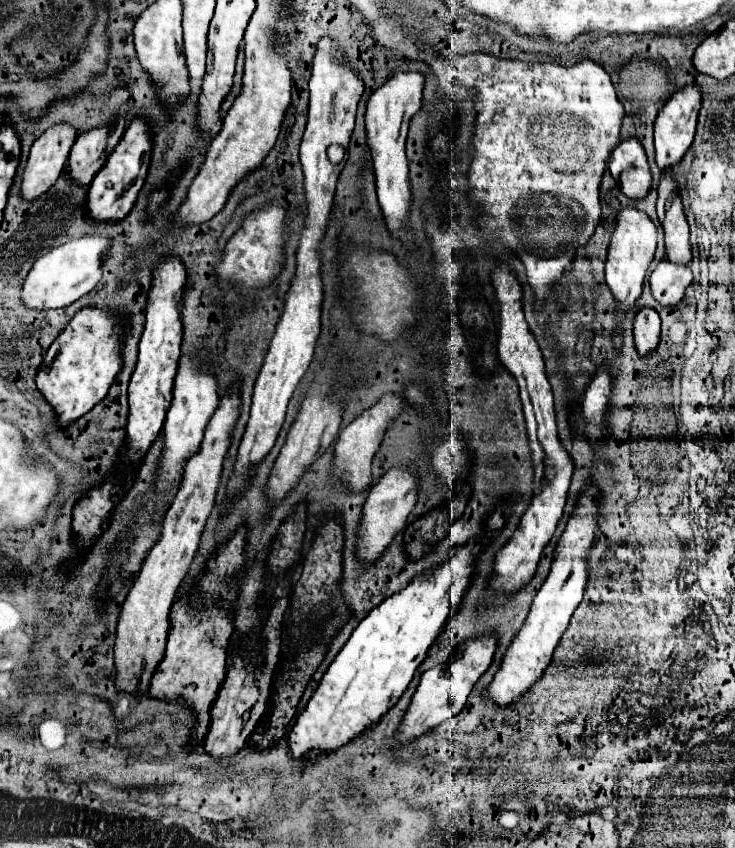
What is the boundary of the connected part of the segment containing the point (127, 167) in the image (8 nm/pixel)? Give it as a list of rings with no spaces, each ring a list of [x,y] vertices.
[[[134,120],[122,140],[118,142],[118,146],[114,148],[114,152],[108,156],[106,164],[102,166],[102,170],[94,176],[90,190],[88,190],[88,200],[86,200],[86,214],[90,220],[94,222],[120,222],[122,218],[128,216],[128,212],[132,210],[142,184],[146,180],[146,170],[148,170],[148,160],[150,160],[150,146],[152,146],[152,138],[150,138],[150,128],[144,120]]]

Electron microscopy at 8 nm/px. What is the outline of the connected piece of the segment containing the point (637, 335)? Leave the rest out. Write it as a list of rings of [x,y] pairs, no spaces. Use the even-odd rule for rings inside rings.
[[[644,308],[634,320],[634,340],[640,356],[650,356],[660,344],[660,316],[656,310]]]

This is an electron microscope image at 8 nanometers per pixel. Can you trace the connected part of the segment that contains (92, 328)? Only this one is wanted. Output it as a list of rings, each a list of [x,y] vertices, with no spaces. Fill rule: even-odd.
[[[86,308],[74,316],[66,330],[48,348],[36,374],[36,386],[52,406],[58,428],[68,428],[68,424],[74,424],[106,396],[122,368],[120,322],[122,318],[114,312],[96,312],[96,308]]]

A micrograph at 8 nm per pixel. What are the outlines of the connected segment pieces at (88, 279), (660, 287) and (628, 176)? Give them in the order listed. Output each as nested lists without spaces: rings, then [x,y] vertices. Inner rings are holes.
[[[78,238],[64,246],[58,246],[36,260],[26,280],[22,282],[20,300],[28,310],[56,310],[66,308],[84,294],[88,294],[102,278],[104,252],[108,250],[108,238]]]
[[[662,260],[650,276],[652,296],[662,306],[678,306],[690,284],[692,284],[690,268],[670,264],[668,260]]]
[[[636,138],[620,142],[608,160],[608,170],[616,180],[622,194],[634,200],[642,200],[652,190],[652,176],[646,160],[646,152]]]

